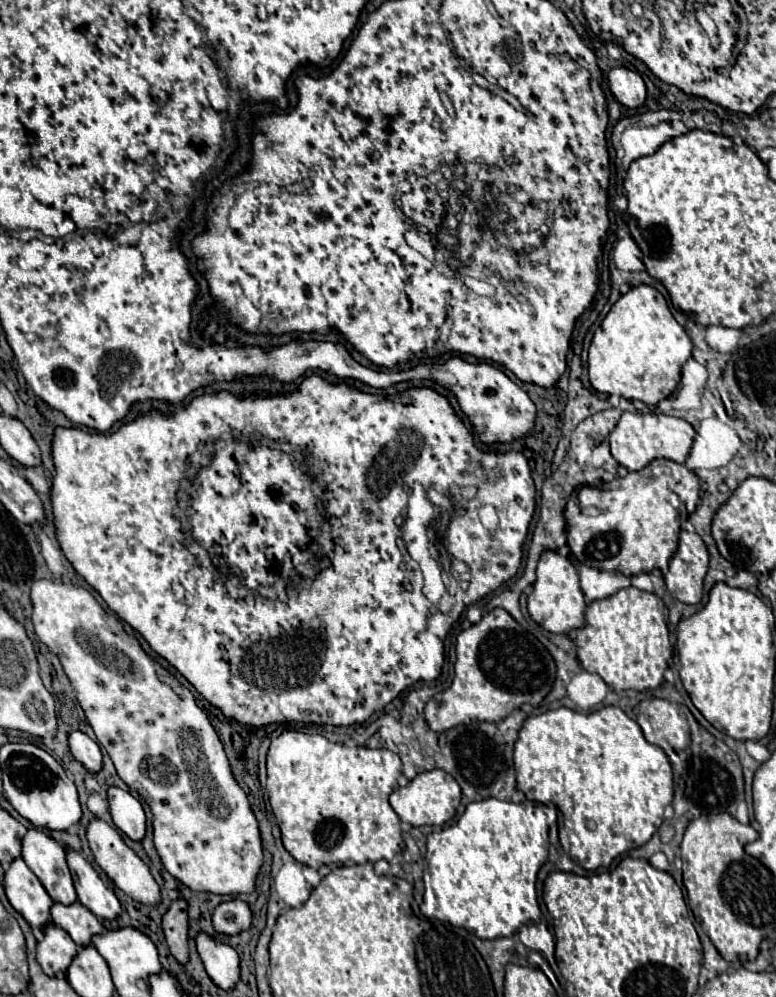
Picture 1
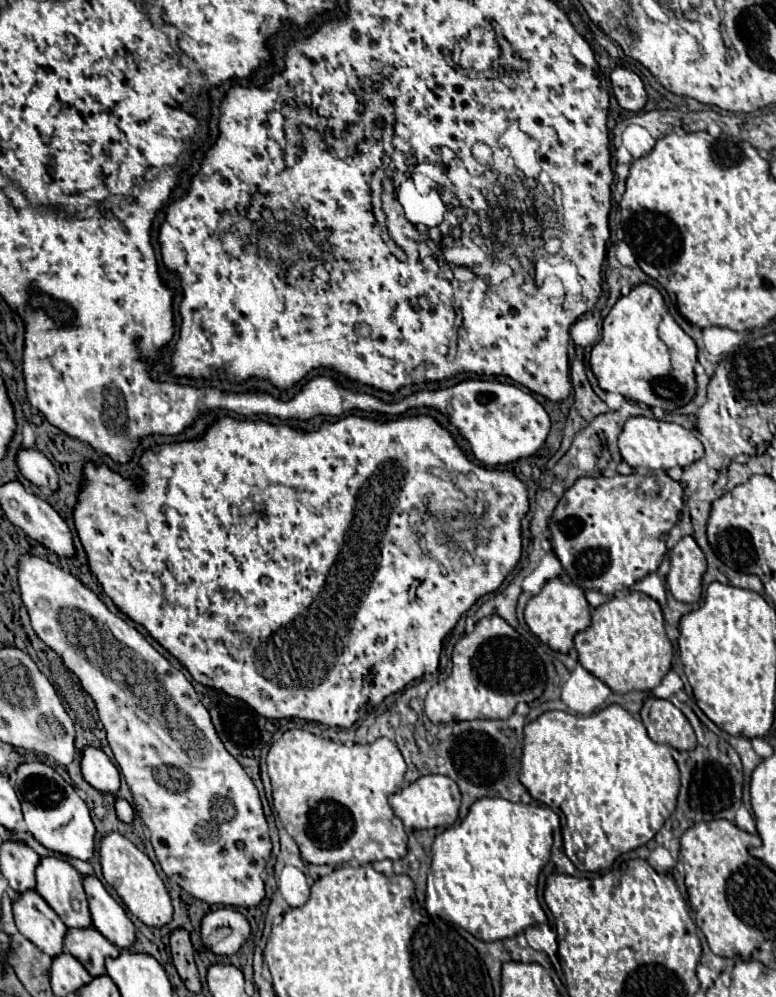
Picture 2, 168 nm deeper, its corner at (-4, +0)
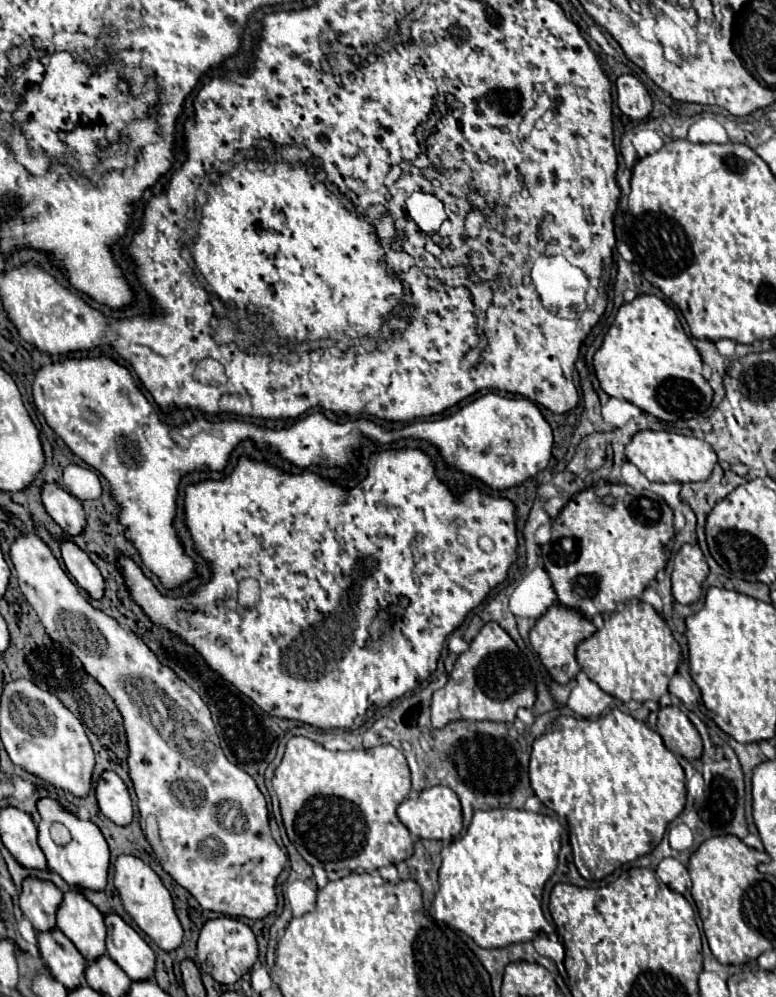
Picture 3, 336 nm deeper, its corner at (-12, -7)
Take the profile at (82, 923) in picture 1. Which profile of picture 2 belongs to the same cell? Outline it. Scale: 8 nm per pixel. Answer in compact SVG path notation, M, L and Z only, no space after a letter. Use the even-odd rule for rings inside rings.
M94 928L68 930L64 940L64 952L72 954L94 978L106 974L106 958L116 958L116 954L120 954L120 950Z

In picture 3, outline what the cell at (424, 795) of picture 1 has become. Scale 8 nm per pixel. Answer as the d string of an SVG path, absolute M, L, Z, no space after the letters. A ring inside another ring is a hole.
M444 785L428 787L424 791L420 791L416 797L408 797L406 801L402 801L400 807L398 807L398 817L408 827L408 831L414 837L420 837L420 839L448 841L448 839L456 837L462 831L460 799L450 787L444 787Z

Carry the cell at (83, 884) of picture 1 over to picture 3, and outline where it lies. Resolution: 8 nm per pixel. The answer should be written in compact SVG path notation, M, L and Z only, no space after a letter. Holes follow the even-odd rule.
M110 911L104 915L106 923L106 953L112 957L132 981L142 981L154 975L154 951L124 919Z

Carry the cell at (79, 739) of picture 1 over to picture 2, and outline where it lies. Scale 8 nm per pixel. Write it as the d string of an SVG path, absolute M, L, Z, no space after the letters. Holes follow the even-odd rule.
M86 748L82 756L84 780L102 794L116 794L120 790L120 772L110 758L98 748Z

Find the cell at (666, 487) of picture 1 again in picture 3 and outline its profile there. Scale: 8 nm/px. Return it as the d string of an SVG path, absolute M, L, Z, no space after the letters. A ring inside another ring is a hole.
M600 483L600 485L588 487L588 489L580 491L580 493L576 493L576 495L566 503L566 507L560 511L560 515L556 517L556 521L552 523L552 539L550 539L550 543L542 545L544 569L548 571L548 575L550 575L550 579L552 579L554 591L556 591L556 595L558 595L558 603L562 603L562 605L566 605L566 607L576 607L576 609L580 609L580 611L584 613L584 617L592 619L596 613L610 613L610 611L614 611L620 603L630 601L630 599L634 599L634 597L640 597L640 593L656 579L656 573L658 573L660 569L664 569L664 565L666 565L666 561L668 561L668 543L672 541L674 535L676 535L676 529L674 529L674 511L672 511L672 507L670 507L660 495L656 495L656 493L652 493L652 491L646 491L646 489L638 491L638 489L634 489L634 487L630 487L630 485L622 485L622 483L618 483L618 485L614 485L614 483Z

